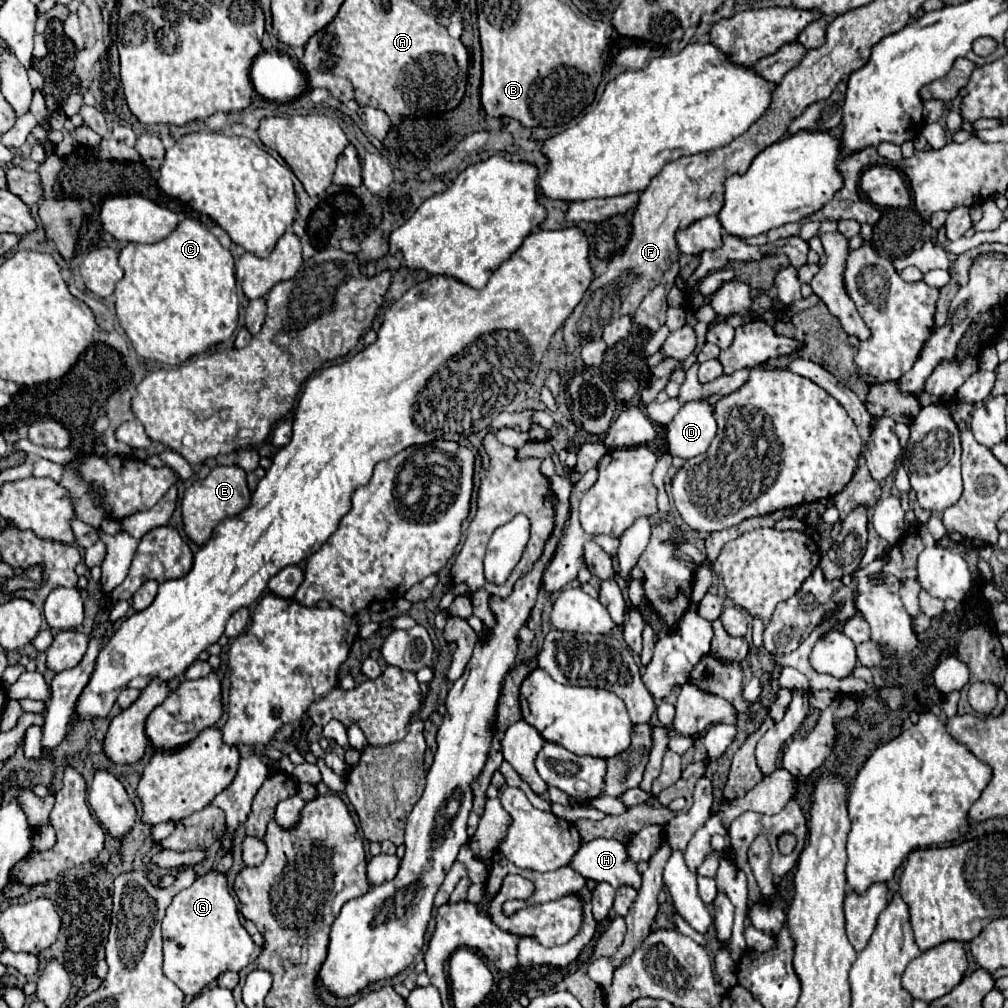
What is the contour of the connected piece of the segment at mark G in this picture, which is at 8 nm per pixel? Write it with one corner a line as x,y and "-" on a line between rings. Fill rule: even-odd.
210,870
196,882
178,892
162,920
164,938
164,974
186,996
196,996
204,986
214,982
222,972
240,972
254,962
262,948
254,944
238,918
238,906
228,892
228,876

